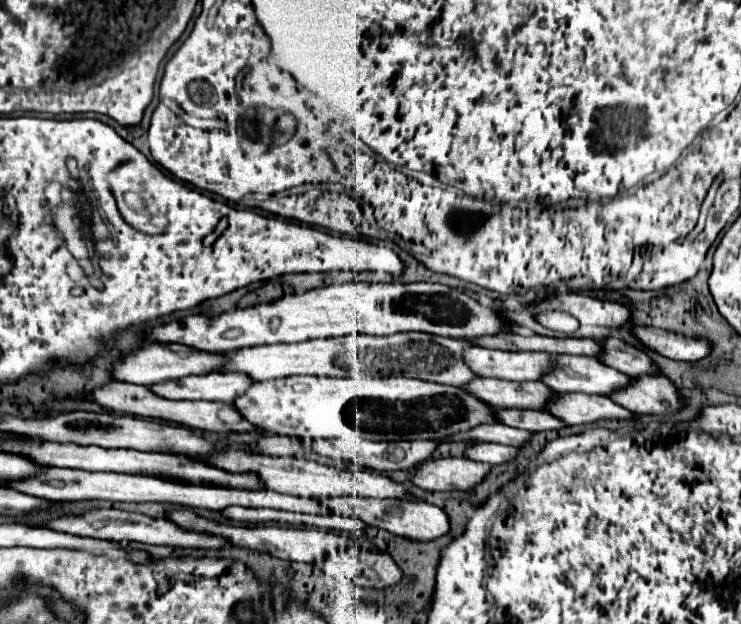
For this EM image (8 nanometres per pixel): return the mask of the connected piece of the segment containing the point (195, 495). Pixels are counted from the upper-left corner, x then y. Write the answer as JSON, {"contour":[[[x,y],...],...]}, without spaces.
{"contour":[[[48,467],[36,473],[36,477],[28,477],[28,481],[20,481],[20,485],[10,485],[10,489],[18,489],[20,493],[28,493],[32,497],[44,497],[48,501],[78,501],[78,499],[108,499],[108,501],[162,501],[176,503],[184,507],[198,509],[226,509],[230,505],[240,507],[272,507],[282,511],[298,511],[298,513],[318,513],[326,515],[328,511],[314,499],[284,495],[268,489],[230,489],[230,487],[214,487],[214,485],[192,485],[192,483],[174,483],[162,481],[150,475],[126,475],[126,473],[92,473],[80,469],[56,469]]]}

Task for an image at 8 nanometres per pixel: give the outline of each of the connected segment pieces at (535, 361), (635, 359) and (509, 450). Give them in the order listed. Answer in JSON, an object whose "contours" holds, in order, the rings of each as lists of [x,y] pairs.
{"contours":[[[[484,347],[464,349],[464,361],[476,377],[508,381],[538,381],[552,365],[552,357],[548,353],[496,351]]],[[[606,337],[604,341],[598,341],[600,345],[600,361],[604,365],[612,365],[612,369],[620,369],[620,373],[628,373],[630,377],[642,375],[642,373],[658,373],[648,355],[628,343],[624,343],[618,337]]],[[[474,443],[474,445],[466,447],[464,457],[472,459],[472,461],[490,463],[490,465],[500,465],[500,463],[514,459],[516,453],[518,453],[516,447],[506,447],[506,445],[498,445],[498,443]]]]}

